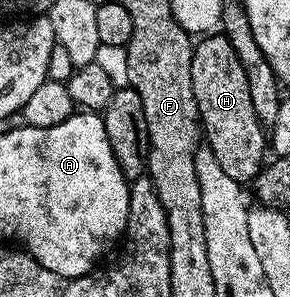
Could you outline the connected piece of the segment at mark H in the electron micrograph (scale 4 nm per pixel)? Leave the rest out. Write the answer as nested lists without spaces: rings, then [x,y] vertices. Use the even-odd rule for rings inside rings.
[[[207,34],[200,40],[191,53],[191,77],[206,143],[229,178],[251,182],[265,164],[265,129],[253,110],[253,98],[249,98],[249,78],[245,78],[241,61],[226,36]]]

